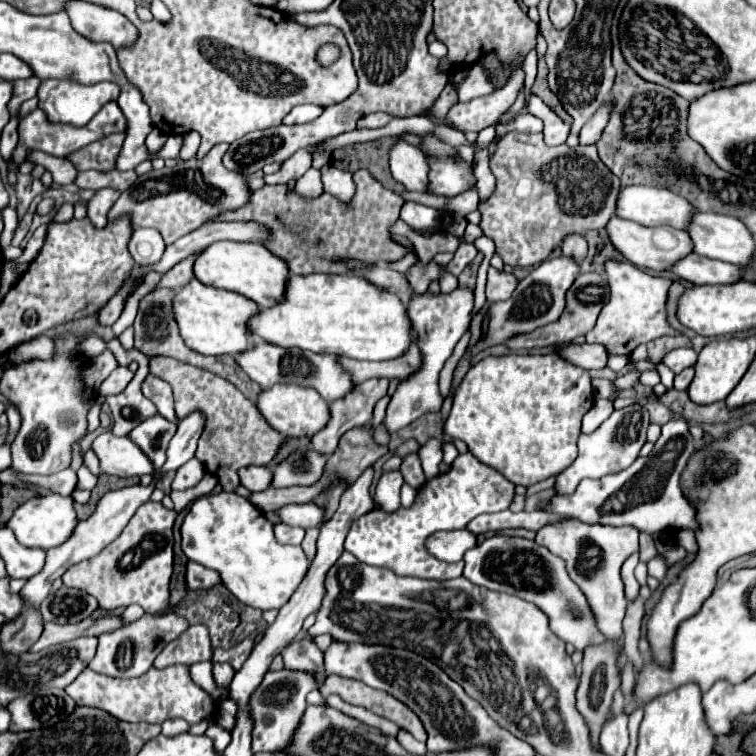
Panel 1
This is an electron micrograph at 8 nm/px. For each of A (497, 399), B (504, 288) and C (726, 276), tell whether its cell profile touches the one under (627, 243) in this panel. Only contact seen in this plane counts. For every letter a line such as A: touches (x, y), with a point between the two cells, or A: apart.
A: apart
B: apart
C: touches (678, 261)

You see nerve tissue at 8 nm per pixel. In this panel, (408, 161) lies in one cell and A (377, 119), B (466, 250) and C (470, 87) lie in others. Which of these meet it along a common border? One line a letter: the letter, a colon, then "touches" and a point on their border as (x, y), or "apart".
A: apart
B: apart
C: apart

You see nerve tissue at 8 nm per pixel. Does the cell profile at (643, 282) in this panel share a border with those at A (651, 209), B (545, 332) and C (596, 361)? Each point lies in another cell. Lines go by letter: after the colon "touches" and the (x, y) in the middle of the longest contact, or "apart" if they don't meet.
A: apart
B: touches (603, 305)
C: touches (600, 343)

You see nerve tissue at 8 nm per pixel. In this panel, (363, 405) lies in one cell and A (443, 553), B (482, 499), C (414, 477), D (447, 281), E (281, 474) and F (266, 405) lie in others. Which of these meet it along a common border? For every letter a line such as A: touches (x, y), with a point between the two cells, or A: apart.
A: apart
B: apart
C: apart
D: apart
E: touches (316, 452)
F: touches (326, 424)

